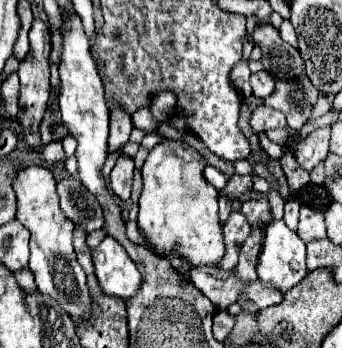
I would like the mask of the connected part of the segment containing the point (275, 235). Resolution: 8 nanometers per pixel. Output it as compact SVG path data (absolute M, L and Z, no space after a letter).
M272 219L264 227L262 251L258 257L260 281L272 281L284 293L298 285L306 269L306 245L298 233L290 231L284 221Z

